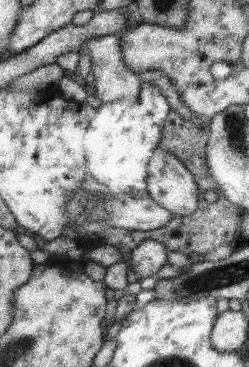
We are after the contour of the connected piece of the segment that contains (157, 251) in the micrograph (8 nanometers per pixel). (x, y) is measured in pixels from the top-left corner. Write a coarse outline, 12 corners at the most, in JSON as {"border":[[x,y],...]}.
{"border":[[142,240],[131,252],[130,270],[138,281],[167,264],[166,249]]}

